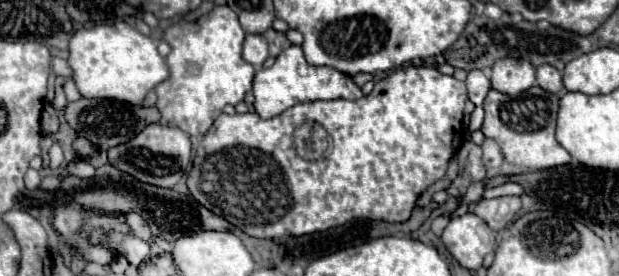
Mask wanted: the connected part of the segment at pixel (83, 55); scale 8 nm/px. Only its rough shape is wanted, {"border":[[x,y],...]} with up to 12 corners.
{"border":[[126,22],[80,28],[72,80],[86,98],[142,106],[170,72]]}

